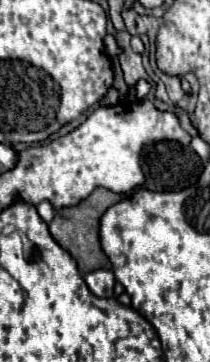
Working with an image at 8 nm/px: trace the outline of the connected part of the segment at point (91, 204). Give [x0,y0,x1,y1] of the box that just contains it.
[49,189,121,275]

